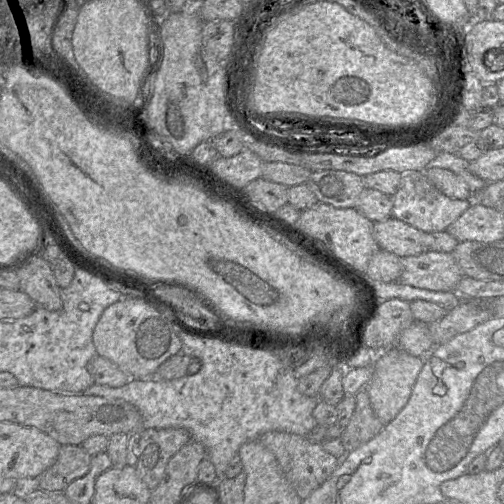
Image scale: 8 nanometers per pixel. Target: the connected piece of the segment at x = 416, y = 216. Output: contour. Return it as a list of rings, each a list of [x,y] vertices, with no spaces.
[[[412,170],[401,173],[397,192],[391,196],[392,217],[426,233],[445,231],[473,203],[473,199],[455,199],[441,193],[426,176],[425,170]]]

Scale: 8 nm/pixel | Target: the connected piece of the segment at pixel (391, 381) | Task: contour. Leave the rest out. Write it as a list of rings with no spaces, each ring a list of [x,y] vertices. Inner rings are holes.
[[[394,346],[381,351],[373,364],[373,376],[369,382],[369,398],[374,413],[385,426],[391,422],[407,404],[424,357],[416,357]]]

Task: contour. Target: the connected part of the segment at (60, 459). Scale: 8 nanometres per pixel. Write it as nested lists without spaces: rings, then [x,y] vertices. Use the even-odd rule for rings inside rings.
[[[61,445],[54,464],[38,476],[38,488],[64,492],[72,481],[88,473],[91,457],[81,445]]]

